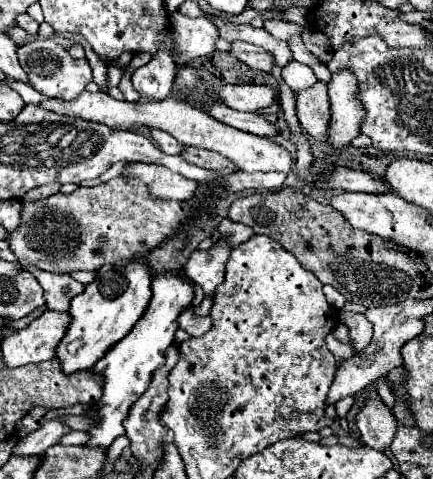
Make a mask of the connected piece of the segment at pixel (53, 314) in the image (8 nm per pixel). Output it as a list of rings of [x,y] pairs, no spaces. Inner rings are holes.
[[[46,310],[40,318],[32,320],[26,328],[2,340],[2,356],[6,366],[24,366],[44,362],[56,356],[56,346],[64,338],[68,324],[68,312]]]

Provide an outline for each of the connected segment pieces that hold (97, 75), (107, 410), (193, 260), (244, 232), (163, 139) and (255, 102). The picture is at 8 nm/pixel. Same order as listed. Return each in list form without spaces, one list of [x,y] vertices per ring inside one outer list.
[[[86,48],[86,60],[88,60],[90,66],[92,66],[94,82],[100,86],[100,90],[108,92],[108,88],[106,88],[106,72],[108,72],[108,66],[96,56],[96,52],[94,52],[92,48]]]
[[[174,270],[156,272],[152,278],[152,300],[142,314],[142,318],[134,324],[134,328],[118,340],[112,348],[106,350],[106,354],[94,364],[94,372],[104,376],[104,388],[102,388],[102,404],[96,404],[96,416],[98,426],[90,430],[92,438],[88,446],[104,446],[108,448],[120,434],[124,434],[122,422],[128,418],[128,412],[132,404],[144,394],[148,388],[154,370],[164,366],[164,350],[174,342],[174,332],[178,330],[178,316],[192,304],[194,288],[192,282],[182,274]]]
[[[220,242],[208,250],[194,250],[184,264],[184,274],[202,286],[206,296],[214,296],[218,284],[224,282],[224,264],[228,260],[230,246]]]
[[[222,218],[220,224],[216,226],[216,232],[220,234],[220,238],[226,238],[226,242],[230,246],[238,246],[240,242],[246,242],[250,236],[254,236],[252,228],[248,228],[244,224],[236,224],[230,218]]]
[[[150,128],[150,138],[158,144],[158,148],[162,150],[162,152],[166,152],[166,154],[178,154],[178,150],[182,150],[184,148],[184,144],[180,144],[180,142],[176,142],[170,134],[166,134],[166,132],[162,132],[162,130],[152,130]]]
[[[244,84],[244,86],[222,86],[214,92],[220,102],[240,112],[258,112],[278,102],[276,90],[270,84]]]

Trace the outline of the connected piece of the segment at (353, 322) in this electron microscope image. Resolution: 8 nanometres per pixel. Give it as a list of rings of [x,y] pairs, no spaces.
[[[340,312],[340,320],[348,326],[352,348],[362,352],[372,340],[372,324],[364,318],[364,314],[354,312]]]

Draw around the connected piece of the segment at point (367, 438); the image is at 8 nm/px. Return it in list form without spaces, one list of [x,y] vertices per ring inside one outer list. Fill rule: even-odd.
[[[364,394],[364,406],[356,414],[356,428],[366,446],[384,450],[394,438],[396,420],[380,396]]]

